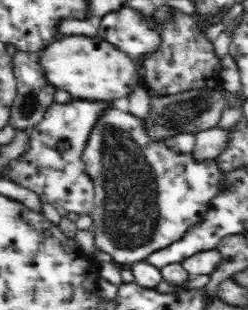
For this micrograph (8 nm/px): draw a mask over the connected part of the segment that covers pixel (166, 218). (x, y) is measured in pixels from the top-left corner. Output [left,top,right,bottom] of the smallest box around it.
[81,107,224,267]

